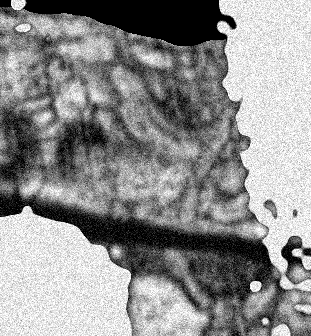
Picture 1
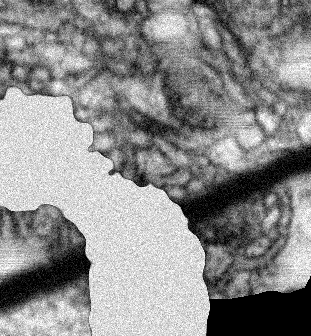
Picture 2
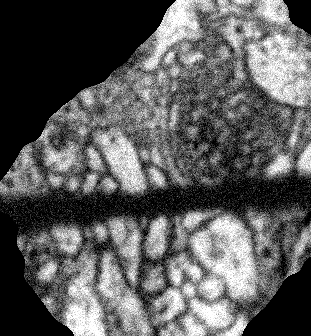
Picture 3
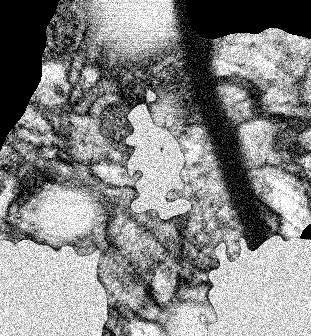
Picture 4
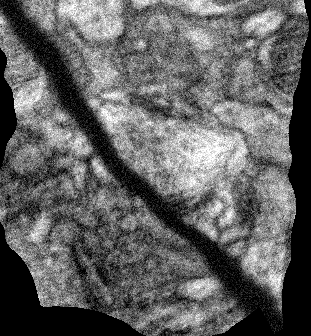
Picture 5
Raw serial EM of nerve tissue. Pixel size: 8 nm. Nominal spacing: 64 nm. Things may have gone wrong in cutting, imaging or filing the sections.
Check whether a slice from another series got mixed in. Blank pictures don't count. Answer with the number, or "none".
none

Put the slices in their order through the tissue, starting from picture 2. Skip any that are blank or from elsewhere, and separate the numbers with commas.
2, 3, 1, 5, 4

